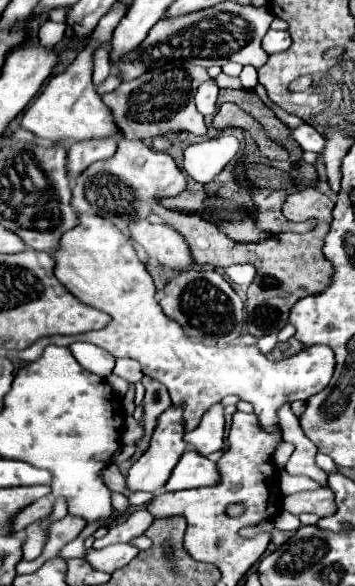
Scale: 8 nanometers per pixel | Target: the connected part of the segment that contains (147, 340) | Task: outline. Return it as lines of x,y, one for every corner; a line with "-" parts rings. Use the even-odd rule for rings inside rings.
78,214
80,224
72,230
68,230
62,240
60,240
60,248
54,252
54,260
56,260
56,278
82,302
88,306
94,306
106,314
112,316
112,322
98,332
86,332
84,336
50,336
50,338
40,338
38,342
34,342
30,348
18,352
16,356
24,362
32,362
36,358
40,358
42,350
48,344
56,344
56,346
70,346
74,340
78,342
90,342
96,344
100,348
104,348
108,354
112,354
114,358
132,358
142,366
142,372
158,382
162,382
174,404
184,404
184,420
186,420
186,430
190,432
192,428
196,428
196,424
200,424
204,412
208,412
210,406
218,404
224,396
234,394
240,400
246,400
254,406
254,414
260,420
260,428
264,432
278,432
278,408
284,404
290,404
294,400
306,400
312,394
318,394
320,390
324,390
334,374
334,352
330,346
312,346
308,350
302,350
298,354
294,354
288,360
282,362
270,362
260,350
258,346
208,346
202,341
202,338
189,338
182,332
180,324
176,324
174,320
170,320
168,316
164,316
162,308
156,302
156,286
152,282
152,276
146,272
144,264
140,262
134,246
128,242
128,238
108,220
100,218
100,216
92,216
92,214

